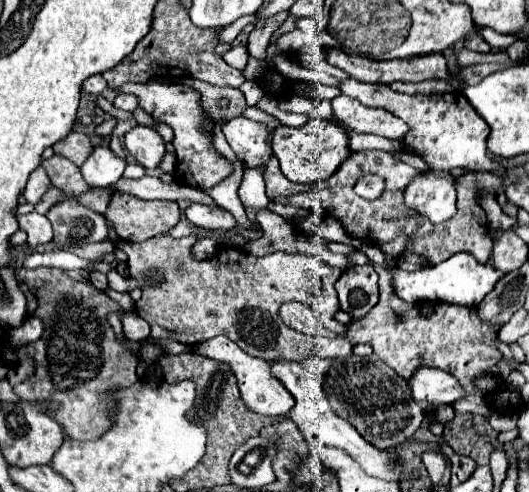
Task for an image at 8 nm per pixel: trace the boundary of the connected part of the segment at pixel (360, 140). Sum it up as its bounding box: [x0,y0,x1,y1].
[350,131,402,153]

